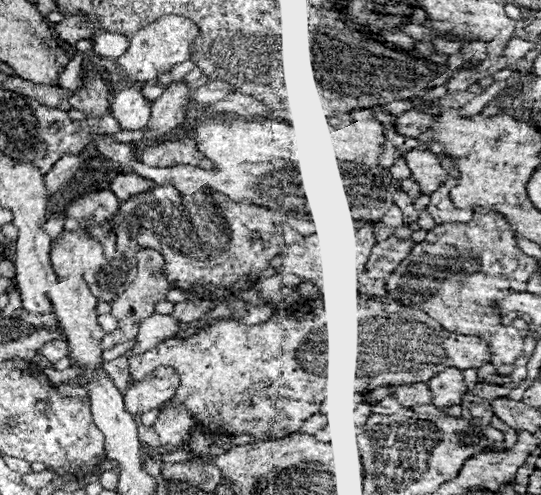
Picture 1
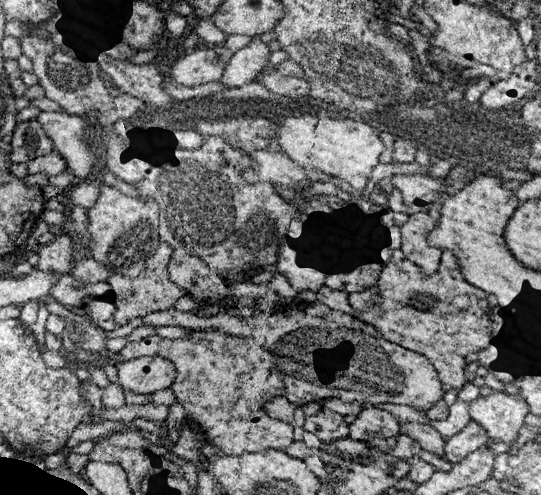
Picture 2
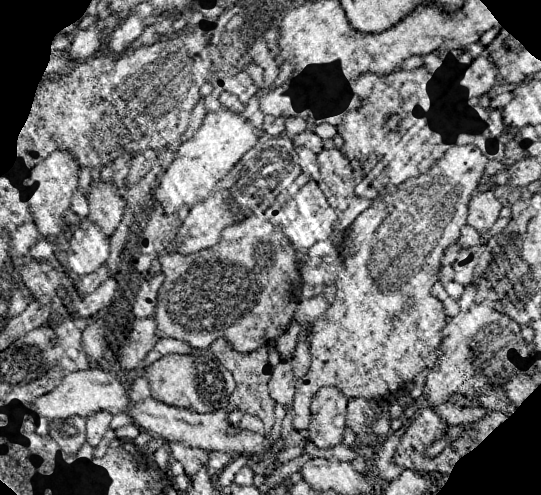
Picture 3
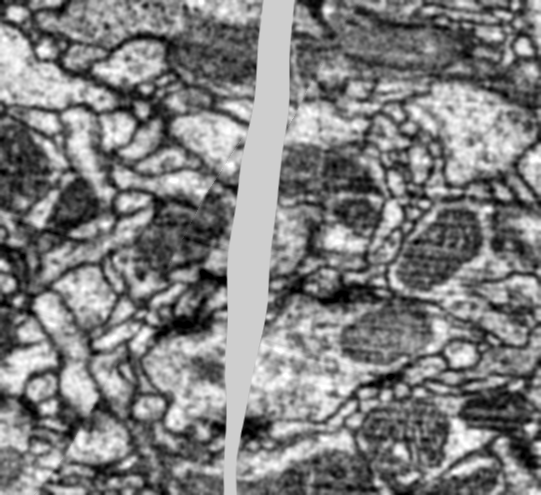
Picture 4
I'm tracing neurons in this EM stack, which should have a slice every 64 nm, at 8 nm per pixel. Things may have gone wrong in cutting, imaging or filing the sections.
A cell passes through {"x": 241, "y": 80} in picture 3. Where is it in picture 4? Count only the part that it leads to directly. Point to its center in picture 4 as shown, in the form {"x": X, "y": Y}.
{"x": 395, "y": 109}

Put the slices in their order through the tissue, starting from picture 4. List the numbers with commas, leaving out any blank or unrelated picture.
4, 1, 3, 2

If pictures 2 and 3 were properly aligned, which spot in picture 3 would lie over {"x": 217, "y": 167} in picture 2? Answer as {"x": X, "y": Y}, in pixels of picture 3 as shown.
{"x": 188, "y": 265}

